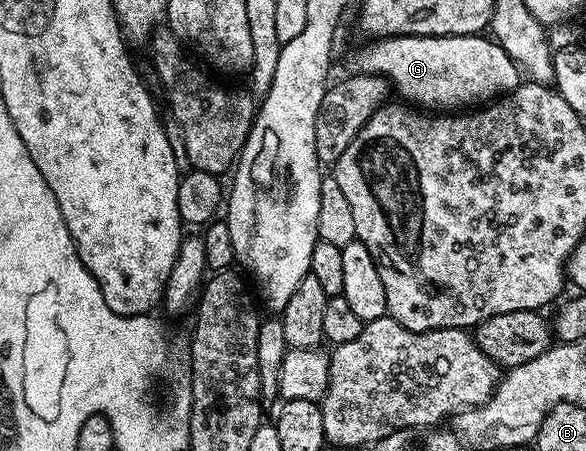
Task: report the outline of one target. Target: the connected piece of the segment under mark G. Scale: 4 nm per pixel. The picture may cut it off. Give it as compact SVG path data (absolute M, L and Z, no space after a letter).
M405 34L399 38L380 38L369 43L354 62L363 74L379 74L391 87L398 90L399 99L425 108L430 112L458 112L463 108L474 108L479 104L489 104L504 94L509 94L520 84L520 67L510 58L508 52L497 42L486 36L465 34L464 36L444 36L443 38L421 38Z

